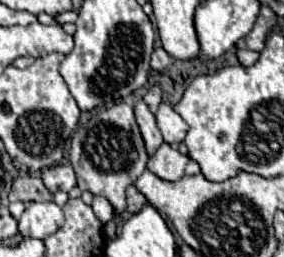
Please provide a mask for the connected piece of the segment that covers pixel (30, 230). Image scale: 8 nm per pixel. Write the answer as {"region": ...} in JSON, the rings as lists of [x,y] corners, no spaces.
{"region":[[[54,201],[28,203],[26,211],[18,219],[18,229],[24,237],[46,239],[64,225],[64,213]]]}

